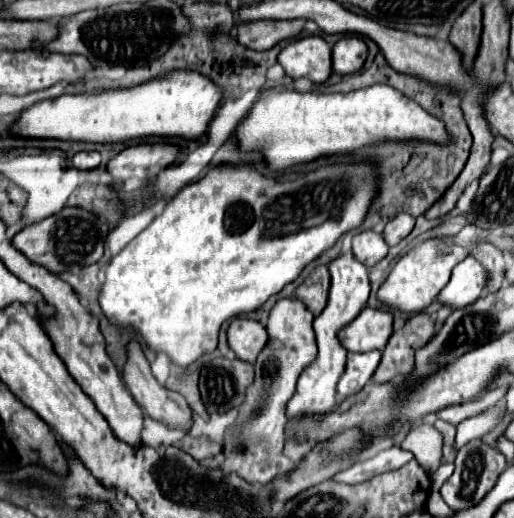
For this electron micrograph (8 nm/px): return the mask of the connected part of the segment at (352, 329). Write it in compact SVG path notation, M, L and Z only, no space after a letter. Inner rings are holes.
M364 307L360 315L340 331L340 341L348 351L382 349L392 335L392 313Z

